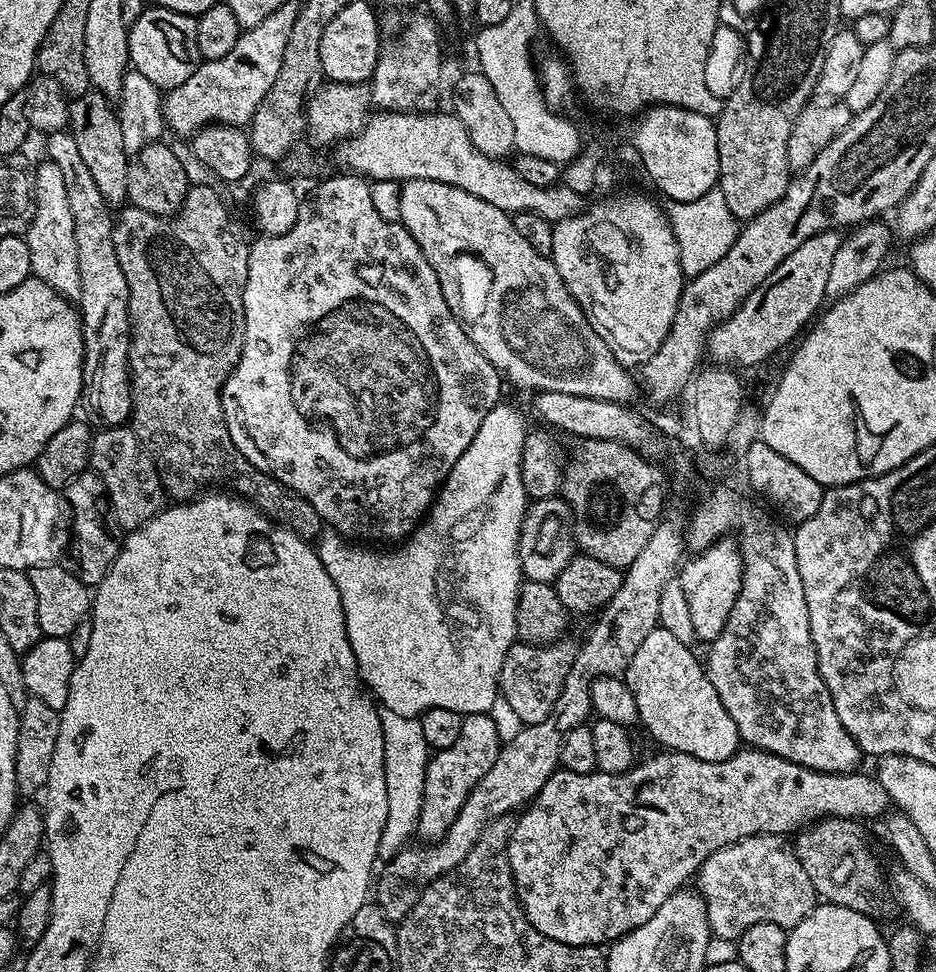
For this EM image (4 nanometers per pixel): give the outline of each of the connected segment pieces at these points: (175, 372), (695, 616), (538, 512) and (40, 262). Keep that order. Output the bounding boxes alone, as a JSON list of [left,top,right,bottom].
[[112,183,322,542],[678,538,744,642],[518,495,577,584],[26,159,80,302]]

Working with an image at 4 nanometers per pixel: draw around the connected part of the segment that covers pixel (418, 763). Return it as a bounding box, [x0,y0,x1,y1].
[378,708,430,862]

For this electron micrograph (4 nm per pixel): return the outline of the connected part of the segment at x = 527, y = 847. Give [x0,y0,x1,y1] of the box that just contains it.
[508,746,890,948]

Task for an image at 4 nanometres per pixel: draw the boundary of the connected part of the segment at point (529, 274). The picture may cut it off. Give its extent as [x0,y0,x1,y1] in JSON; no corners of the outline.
[399,180,638,402]

